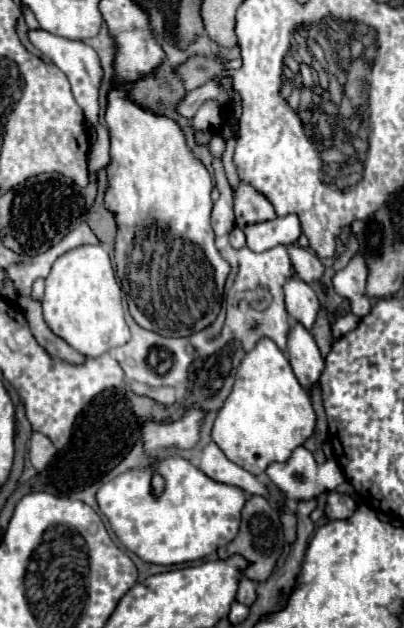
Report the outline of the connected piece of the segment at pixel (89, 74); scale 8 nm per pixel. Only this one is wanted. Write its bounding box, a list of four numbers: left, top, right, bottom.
[29,30,103,130]

